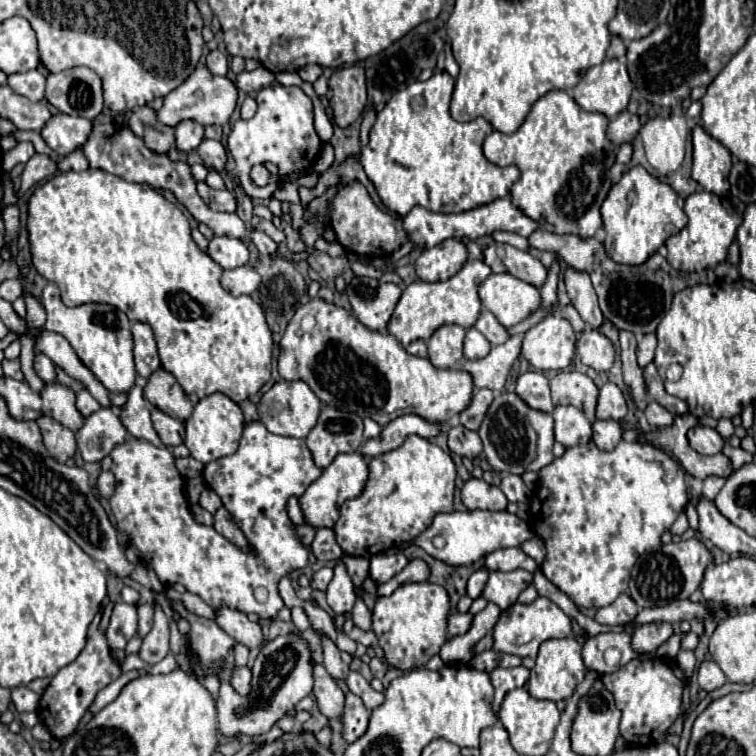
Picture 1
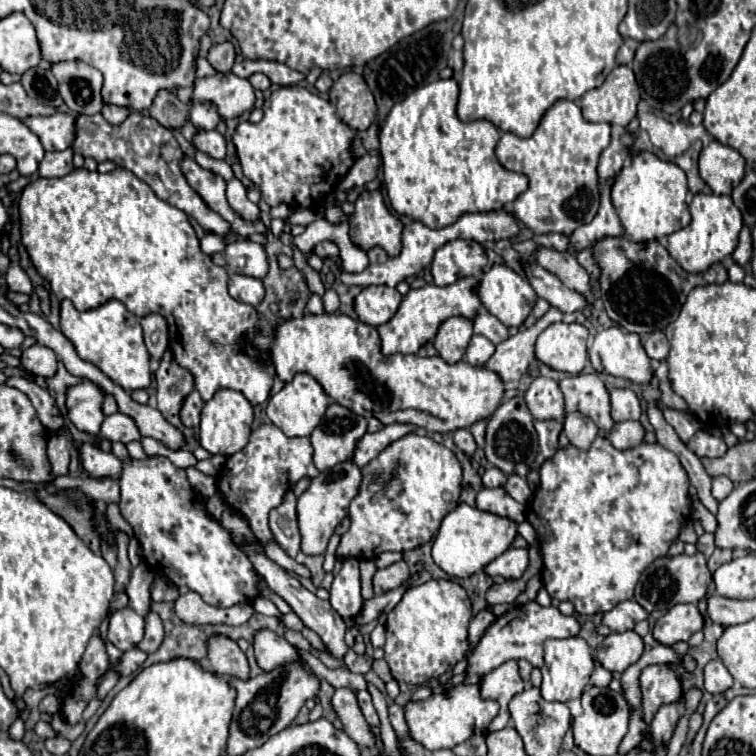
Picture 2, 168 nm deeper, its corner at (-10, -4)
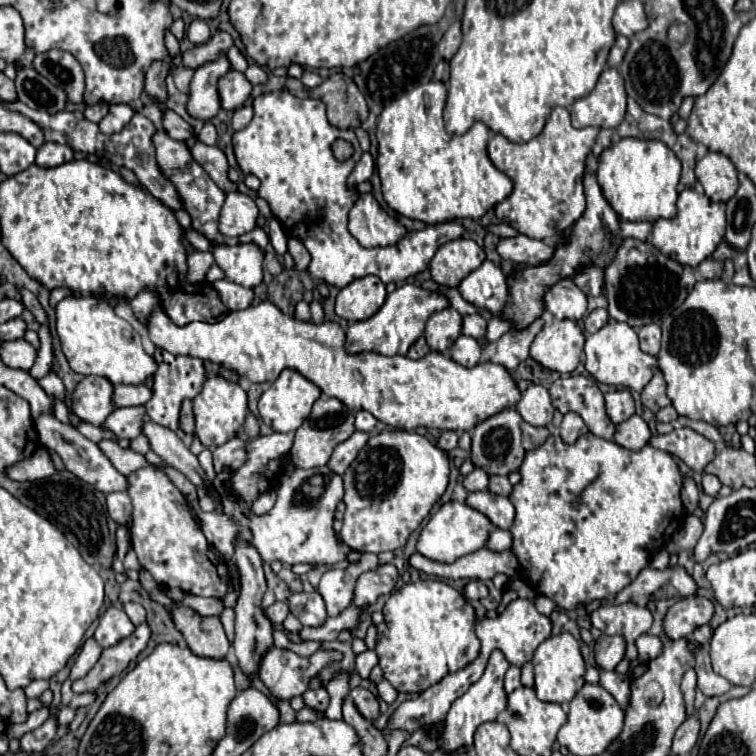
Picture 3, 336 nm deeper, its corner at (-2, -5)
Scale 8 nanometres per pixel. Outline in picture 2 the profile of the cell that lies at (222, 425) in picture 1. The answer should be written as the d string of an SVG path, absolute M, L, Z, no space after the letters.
M218 390L212 400L208 400L202 408L202 422L200 422L200 446L210 454L232 456L242 450L250 438L250 426L254 420L252 404L244 398L242 392L236 390Z

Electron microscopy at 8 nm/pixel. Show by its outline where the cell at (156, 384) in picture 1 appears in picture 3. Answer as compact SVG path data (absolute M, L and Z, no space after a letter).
M184 399L182 403L182 411L180 411L180 429L188 435L194 435L196 427L194 427L194 415L192 415L192 401Z

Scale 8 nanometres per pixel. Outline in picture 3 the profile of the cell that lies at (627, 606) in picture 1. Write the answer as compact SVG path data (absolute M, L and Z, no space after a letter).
M636 603L624 605L602 605L592 615L592 625L606 635L622 635L626 641L626 657L630 661L638 661L636 655L636 637L648 633L652 625L652 613L646 607L638 607Z

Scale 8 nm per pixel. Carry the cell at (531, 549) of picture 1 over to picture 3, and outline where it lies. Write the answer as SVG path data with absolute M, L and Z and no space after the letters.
M504 529L490 531L490 539L486 541L486 547L490 551L506 551L506 549L510 549L510 545L512 545L512 535L508 531L504 531Z

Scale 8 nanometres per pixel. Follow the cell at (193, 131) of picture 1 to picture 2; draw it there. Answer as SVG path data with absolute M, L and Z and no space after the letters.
M194 104L190 120L196 126L196 130L214 130L216 124L220 122L220 116L214 104Z

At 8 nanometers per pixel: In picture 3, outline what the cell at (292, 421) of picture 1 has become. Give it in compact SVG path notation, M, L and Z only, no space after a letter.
M284 369L280 377L262 393L258 401L260 417L274 431L296 431L310 415L320 389L294 369Z

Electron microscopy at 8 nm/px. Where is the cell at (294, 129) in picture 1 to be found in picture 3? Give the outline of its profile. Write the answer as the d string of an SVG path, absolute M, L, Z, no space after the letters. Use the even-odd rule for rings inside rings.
M272 91L266 95L254 97L252 105L254 105L254 117L252 117L250 125L246 129L234 133L234 153L236 153L238 165L246 175L252 173L262 181L258 195L268 201L274 217L284 225L286 233L296 237L298 241L302 241L304 247L308 249L312 261L310 261L306 271L312 279L322 279L328 285L338 287L338 289L346 287L348 283L352 283L354 279L360 279L364 275L376 275L386 285L396 283L396 281L404 281L404 279L424 271L440 245L454 241L454 239L464 235L462 225L440 223L440 225L426 227L422 231L408 233L396 245L370 247L370 249L362 247L348 231L348 211L354 205L354 199L358 199L358 193L348 183L348 175L352 173L354 165L362 157L362 149L358 145L354 131L352 129L342 131L338 127L332 127L326 119L326 107L320 99L298 99L298 97L290 95L288 91ZM340 137L348 139L356 149L354 155L346 161L336 161L336 157L332 155L332 149L330 149L330 145Z

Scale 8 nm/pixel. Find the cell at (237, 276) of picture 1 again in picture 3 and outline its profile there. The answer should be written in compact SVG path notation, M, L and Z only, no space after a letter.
M222 279L222 281L214 281L212 287L216 289L218 297L222 299L222 303L234 311L234 309L246 309L250 307L252 303L252 297L254 297L254 291L252 289L246 289L234 281L228 281L228 279Z

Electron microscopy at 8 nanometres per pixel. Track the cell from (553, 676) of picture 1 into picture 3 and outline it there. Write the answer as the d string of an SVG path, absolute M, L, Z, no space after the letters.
M560 633L552 635L546 641L538 645L532 657L534 673L536 673L536 695L540 701L550 701L550 703L566 703L570 701L584 685L584 659L580 653L580 643L570 635L570 633Z

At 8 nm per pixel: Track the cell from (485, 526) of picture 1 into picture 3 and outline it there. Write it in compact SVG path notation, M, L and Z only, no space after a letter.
M448 501L444 505L440 505L440 509L436 509L436 513L430 517L430 521L420 531L418 541L416 541L416 551L432 561L452 563L462 555L482 549L486 545L488 533L492 529L494 529L494 525L480 511L476 511L470 505L460 503L460 501Z

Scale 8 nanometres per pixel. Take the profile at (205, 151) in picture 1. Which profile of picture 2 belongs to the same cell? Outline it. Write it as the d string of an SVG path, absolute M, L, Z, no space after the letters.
M210 130L210 132L196 132L194 136L194 146L208 154L210 158L216 158L216 160L224 160L226 158L226 140L220 132L216 130Z

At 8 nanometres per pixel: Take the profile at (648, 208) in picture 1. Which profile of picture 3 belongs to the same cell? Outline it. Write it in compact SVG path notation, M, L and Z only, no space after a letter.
M624 137L604 149L598 157L598 183L604 197L622 221L668 219L676 215L676 187L680 180L680 161L666 143L658 139Z

